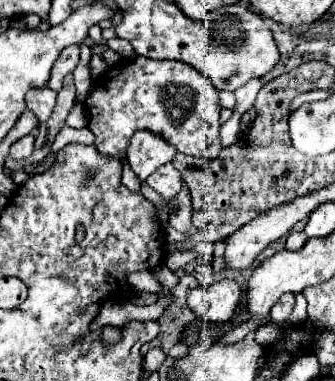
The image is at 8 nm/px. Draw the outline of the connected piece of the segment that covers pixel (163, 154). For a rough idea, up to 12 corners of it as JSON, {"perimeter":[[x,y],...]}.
{"perimeter":[[134,132],[128,162],[140,180],[170,162],[174,146]]}

